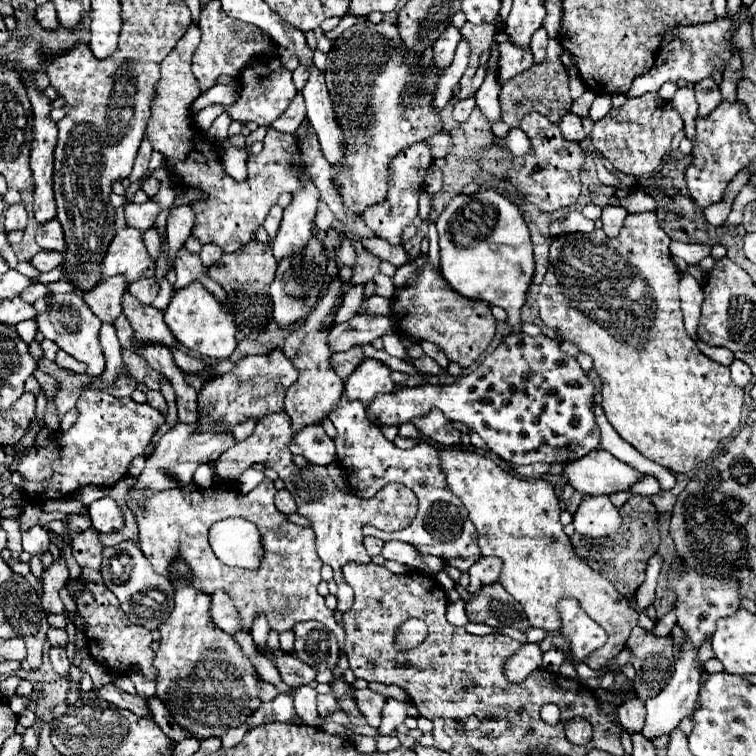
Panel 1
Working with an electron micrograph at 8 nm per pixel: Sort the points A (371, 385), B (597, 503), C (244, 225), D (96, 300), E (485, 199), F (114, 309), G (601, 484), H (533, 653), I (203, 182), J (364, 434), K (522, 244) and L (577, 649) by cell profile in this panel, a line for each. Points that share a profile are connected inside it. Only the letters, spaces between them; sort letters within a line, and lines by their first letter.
A
B
C I
D F
E K
G
H
J
L

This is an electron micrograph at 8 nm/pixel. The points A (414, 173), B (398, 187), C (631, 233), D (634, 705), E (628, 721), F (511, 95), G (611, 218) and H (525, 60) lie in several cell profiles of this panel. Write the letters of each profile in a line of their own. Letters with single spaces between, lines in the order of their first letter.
A B
C
D E
F
G
H

